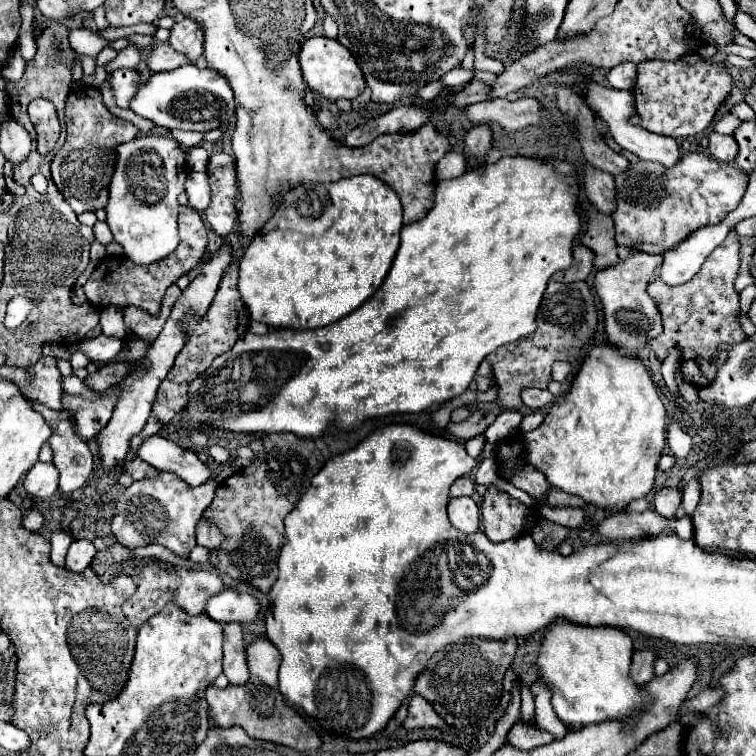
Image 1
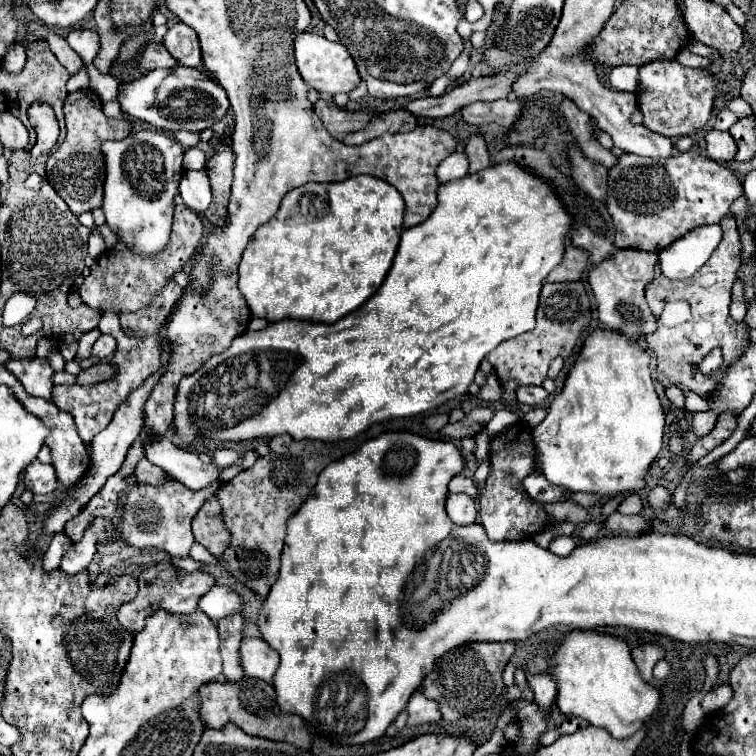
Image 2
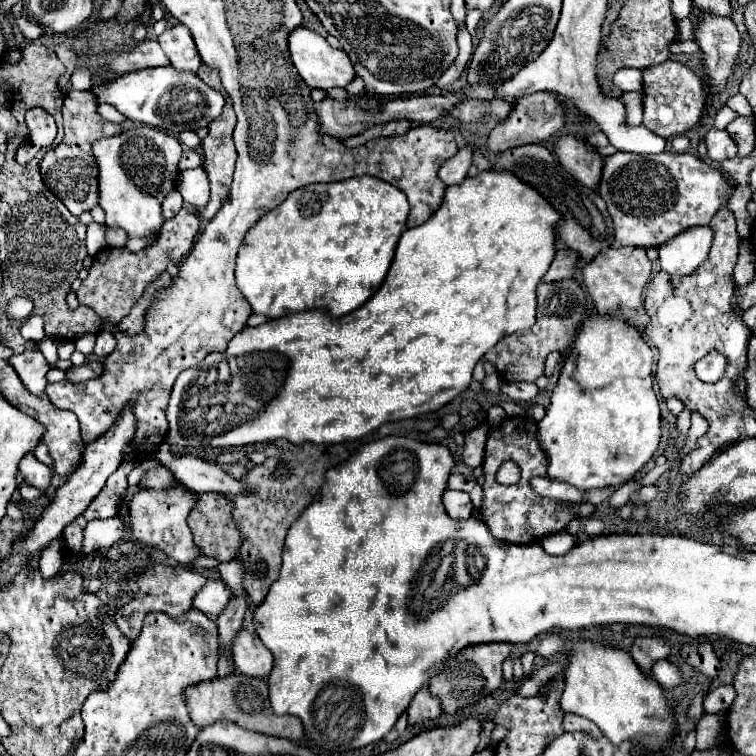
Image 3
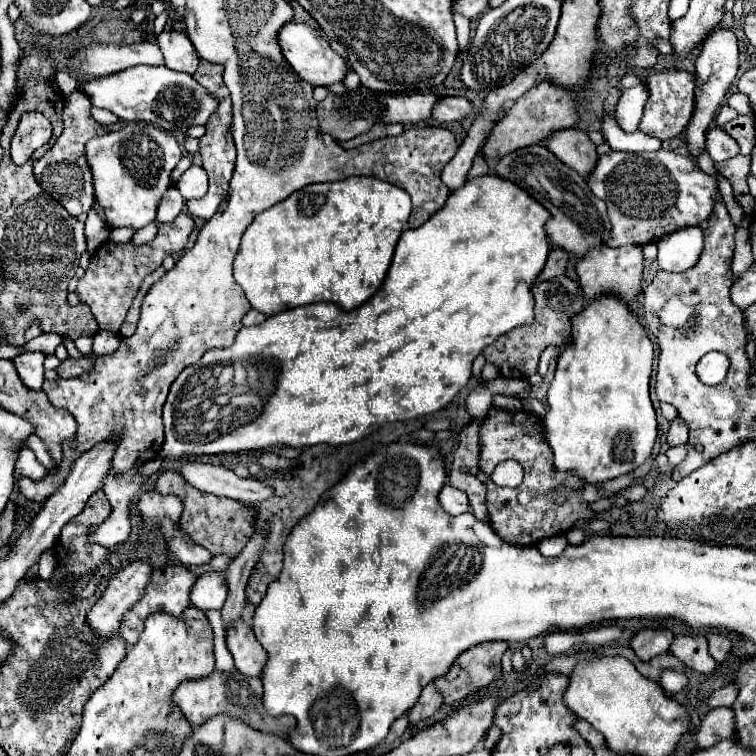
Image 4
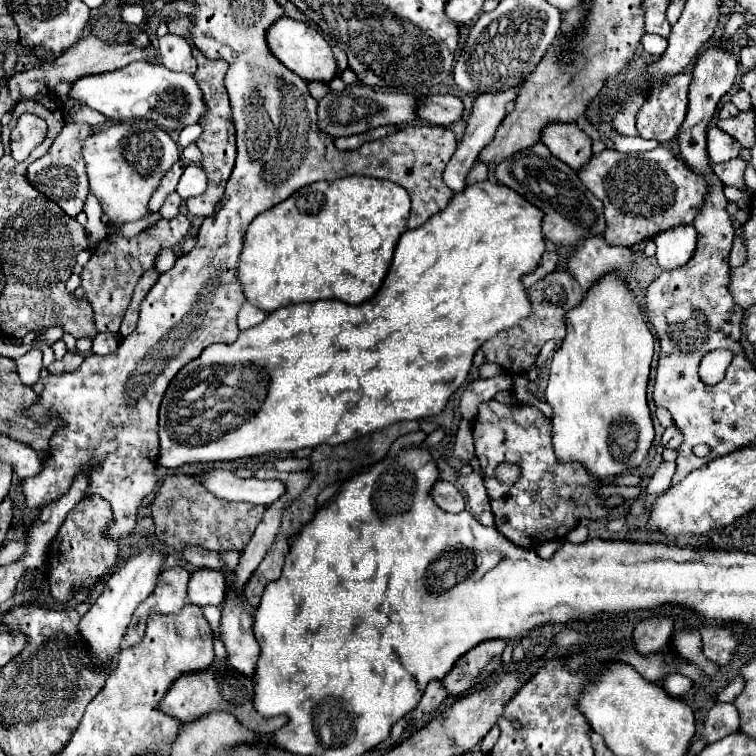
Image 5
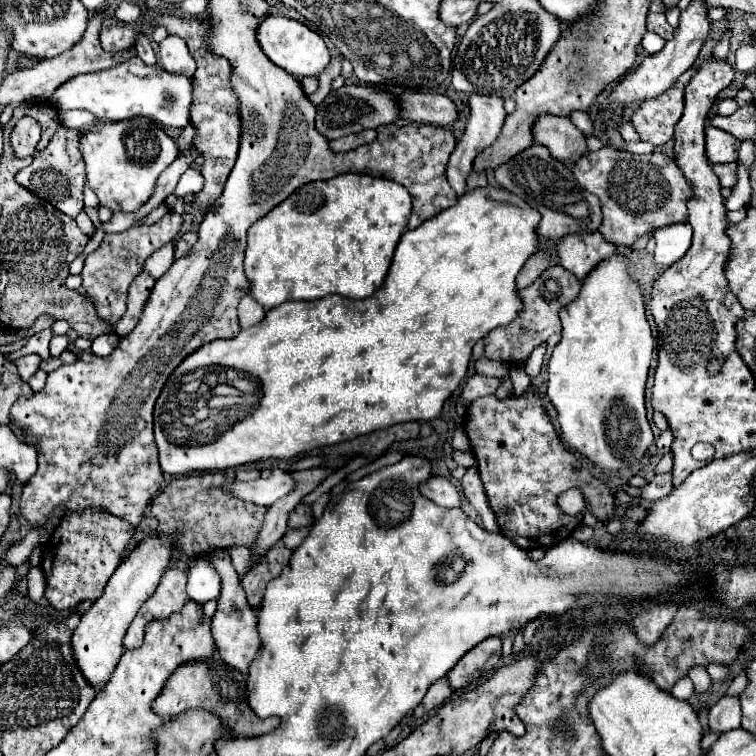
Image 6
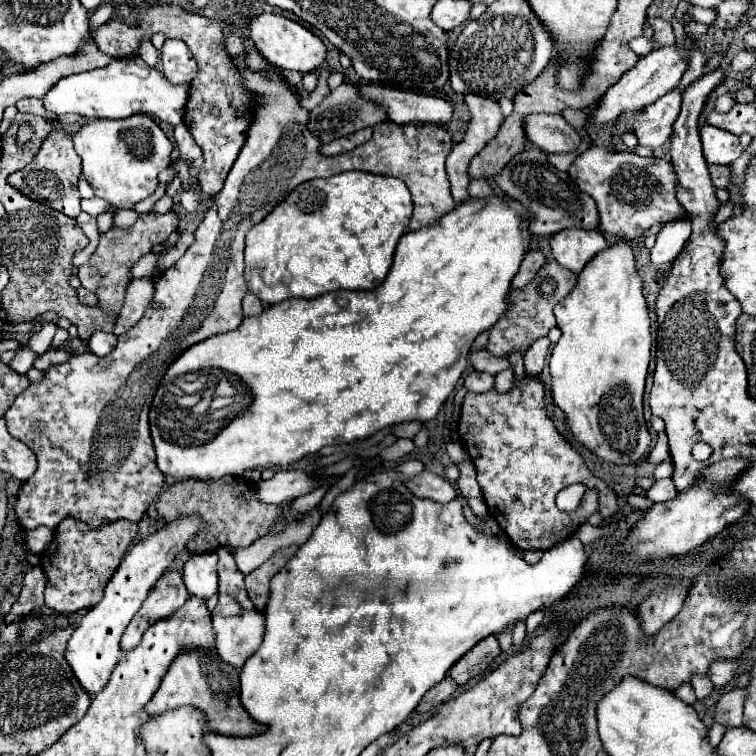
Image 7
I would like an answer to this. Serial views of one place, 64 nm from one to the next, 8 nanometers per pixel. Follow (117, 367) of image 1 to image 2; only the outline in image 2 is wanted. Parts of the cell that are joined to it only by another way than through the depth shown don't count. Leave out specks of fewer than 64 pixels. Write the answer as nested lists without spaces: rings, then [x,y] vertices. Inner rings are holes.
[[[98,362],[98,364],[90,366],[88,370],[82,370],[76,376],[76,384],[96,384],[96,382],[102,382],[102,380],[112,378],[114,372],[116,370],[114,370],[114,366],[110,362]]]

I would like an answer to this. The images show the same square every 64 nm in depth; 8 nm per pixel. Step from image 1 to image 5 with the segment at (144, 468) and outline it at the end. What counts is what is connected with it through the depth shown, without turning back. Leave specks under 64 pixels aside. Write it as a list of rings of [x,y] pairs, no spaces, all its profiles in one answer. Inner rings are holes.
[[[170,474],[158,488],[150,510],[156,524],[156,538],[162,544],[174,546],[176,550],[180,550],[182,544],[182,546],[202,546],[212,552],[226,552],[226,550],[244,550],[244,544],[248,544],[248,540],[252,538],[252,532],[260,524],[266,508],[216,498],[202,486],[200,478]]]

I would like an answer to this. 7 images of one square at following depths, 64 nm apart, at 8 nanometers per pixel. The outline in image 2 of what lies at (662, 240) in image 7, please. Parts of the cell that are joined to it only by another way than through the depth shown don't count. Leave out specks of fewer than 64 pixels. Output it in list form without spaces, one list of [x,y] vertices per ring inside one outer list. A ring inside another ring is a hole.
[[[718,224],[688,232],[688,236],[682,236],[680,240],[676,240],[676,244],[670,244],[664,252],[658,252],[662,274],[672,280],[690,278],[710,258],[720,238],[722,230]]]

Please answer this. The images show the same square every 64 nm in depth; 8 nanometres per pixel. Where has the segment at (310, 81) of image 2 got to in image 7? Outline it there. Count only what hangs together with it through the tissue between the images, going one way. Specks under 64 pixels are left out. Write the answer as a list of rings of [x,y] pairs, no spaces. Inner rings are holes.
[[[258,14],[254,18],[250,18],[248,22],[248,36],[254,42],[254,46],[258,48],[258,52],[274,66],[278,68],[286,68],[286,70],[298,70],[302,74],[312,72],[316,68],[320,68],[320,64],[326,58],[326,46],[324,42],[312,34],[310,30],[306,30],[302,24],[284,18],[280,14]]]

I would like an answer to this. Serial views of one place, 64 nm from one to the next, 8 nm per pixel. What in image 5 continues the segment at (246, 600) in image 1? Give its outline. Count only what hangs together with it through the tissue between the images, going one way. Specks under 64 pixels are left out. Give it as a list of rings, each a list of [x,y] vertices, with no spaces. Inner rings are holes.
[[[198,568],[188,582],[188,600],[196,606],[222,606],[226,592],[226,580],[220,572]]]

